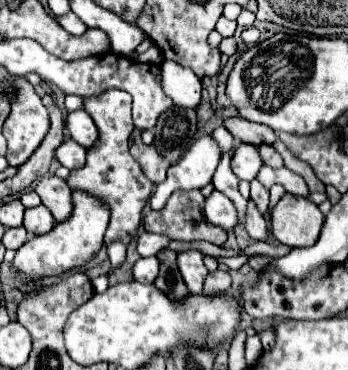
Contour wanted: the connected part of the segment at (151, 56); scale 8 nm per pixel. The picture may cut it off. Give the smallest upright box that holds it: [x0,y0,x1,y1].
[129,46,163,62]

